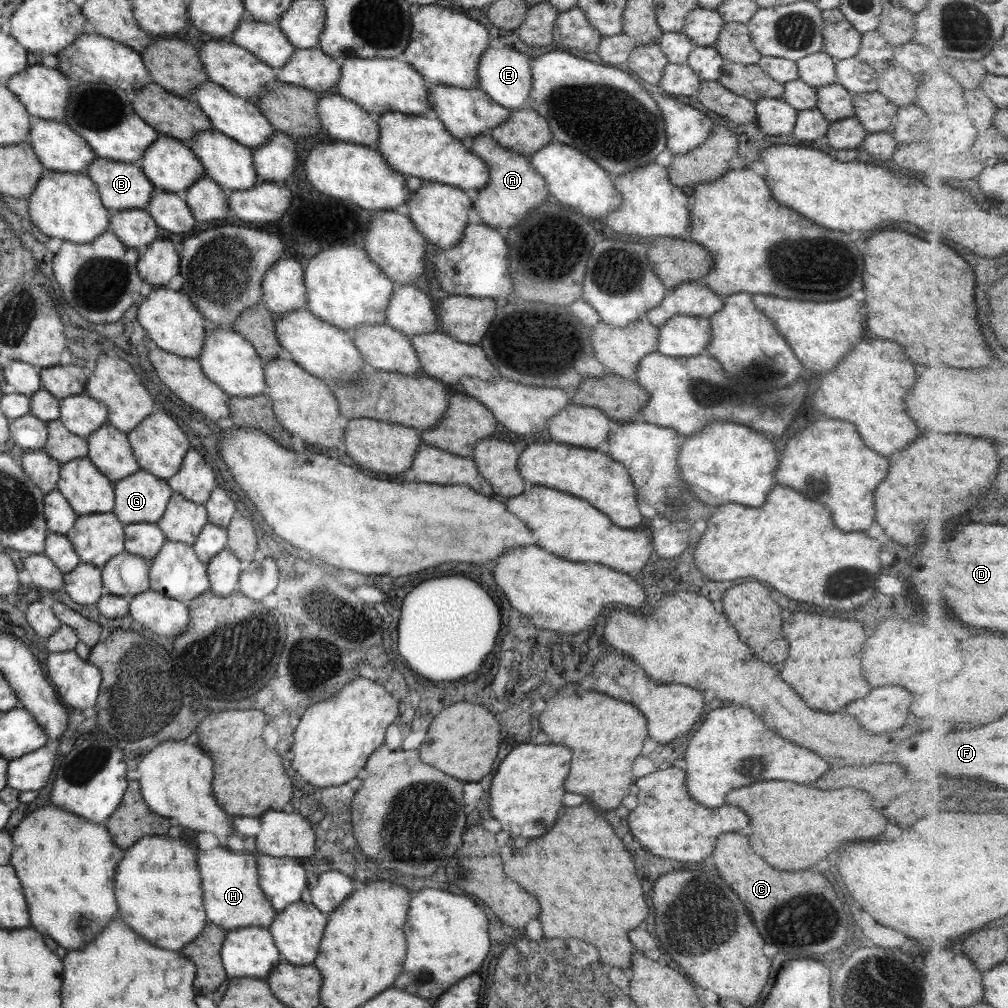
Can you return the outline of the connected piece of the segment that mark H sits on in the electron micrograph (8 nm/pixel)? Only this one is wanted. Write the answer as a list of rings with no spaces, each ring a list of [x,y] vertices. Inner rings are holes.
[[[216,847],[209,852],[199,852],[197,868],[201,874],[203,906],[207,922],[226,931],[245,927],[265,927],[271,925],[276,913],[258,885],[256,857],[247,851],[230,851]]]

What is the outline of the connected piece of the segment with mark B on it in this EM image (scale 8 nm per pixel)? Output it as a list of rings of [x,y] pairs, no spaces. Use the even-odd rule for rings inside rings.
[[[94,157],[85,174],[98,188],[102,205],[111,211],[147,209],[155,187],[134,163]]]

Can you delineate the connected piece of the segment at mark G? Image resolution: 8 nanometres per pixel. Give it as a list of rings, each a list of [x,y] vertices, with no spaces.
[[[137,469],[128,477],[113,482],[112,513],[121,524],[156,523],[164,513],[172,490],[166,481]]]

